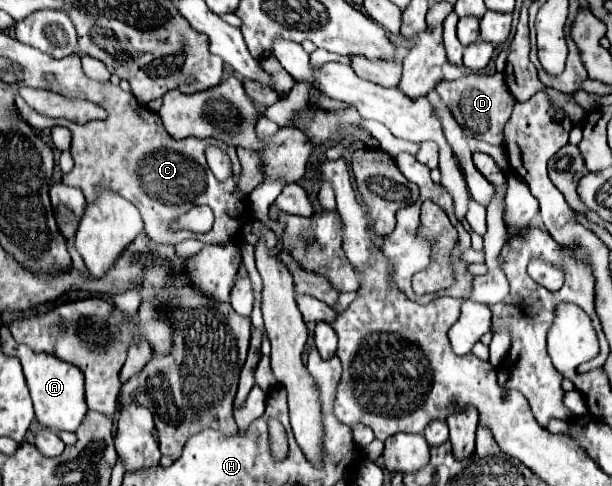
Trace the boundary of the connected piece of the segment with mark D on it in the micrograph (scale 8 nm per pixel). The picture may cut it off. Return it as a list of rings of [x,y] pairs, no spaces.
[[[471,73],[455,81],[441,81],[435,91],[447,103],[453,117],[469,137],[487,141],[503,149],[503,125],[511,117],[511,105],[515,105],[515,99],[511,97],[511,91],[507,89],[507,83],[503,81],[501,73],[495,73],[491,77]]]

